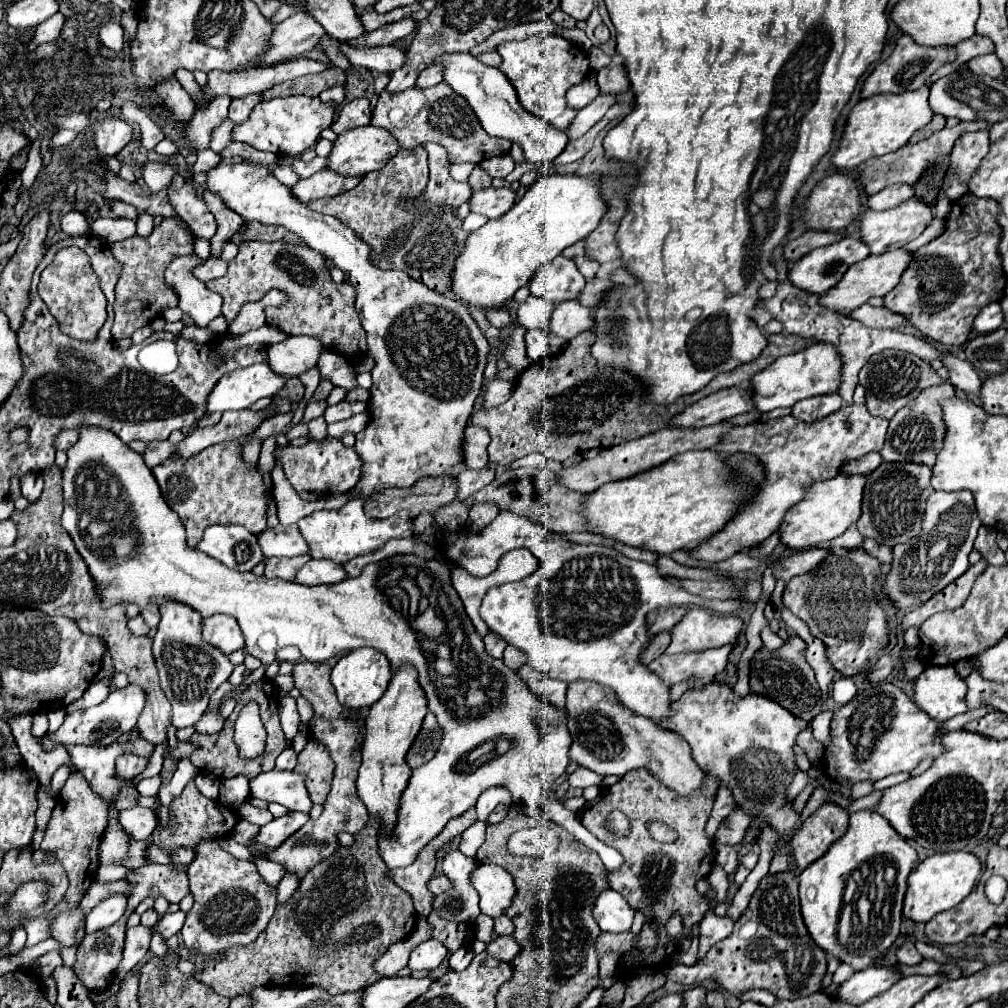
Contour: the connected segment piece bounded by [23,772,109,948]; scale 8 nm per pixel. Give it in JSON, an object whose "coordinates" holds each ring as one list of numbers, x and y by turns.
{"coordinates":[[71,772,69,780,65,782,63,790,59,792,59,800,61,800,61,828,59,828,59,802,57,802,55,812,51,814,51,820,47,824,45,838,43,838,39,850,33,854,33,860,35,860,35,864,41,864,43,854,53,852,53,856,57,858,57,862,63,864,63,868,65,868,67,876,69,876,69,888,67,888,63,900,46,917,23,920,23,928,27,930,25,948,29,948,31,944,43,942,49,936,49,926,57,917,57,914,67,910,69,906,79,904,81,898,85,896,85,892,89,890,89,886,97,878,99,836,103,836,103,832,107,828,109,802,105,802,97,792,89,792,89,784,87,784,87,780,83,780,83,776,79,772]]}

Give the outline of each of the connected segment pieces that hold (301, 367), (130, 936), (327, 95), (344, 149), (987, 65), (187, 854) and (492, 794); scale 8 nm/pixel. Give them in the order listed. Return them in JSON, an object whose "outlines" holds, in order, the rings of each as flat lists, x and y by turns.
{"outlines":[[[291,336,267,348,267,364,281,376,299,376,317,364,321,342,311,336]],[[141,924,137,928,127,930,123,960,119,962,119,968,115,970,117,980,123,980,127,976,127,972,131,972,143,960,143,956,149,950,149,940,151,940,151,930]],[[333,86,333,88,327,88,327,92,321,92,319,98,321,98,323,102,333,100,333,102,337,102,337,106,339,106,339,104,343,102,343,98,345,98,345,90,343,90,341,86]],[[363,126,363,128,351,128,337,136,333,142,333,150,327,158,327,168,333,170,339,176,365,176,369,172,381,170,399,150,397,140,383,128,375,126]],[[987,54,987,56,975,56,967,62,967,66,971,68,971,72,977,72,977,74,987,74,991,78,999,78,1003,74,1003,68,1001,68,1001,62,995,54]],[[179,848,179,850,171,852,171,856,173,856,173,864,191,864,191,860,193,860,193,852,195,852,195,850,191,850,191,848]],[[493,786,493,788,489,788,489,790,485,790,481,796,479,796,479,800,477,800,477,816,481,818,481,822,489,822,489,814,495,810,495,806,497,804,501,804,501,802,513,802,511,800,511,794,509,794,509,790,507,788,501,788,501,786]]]}

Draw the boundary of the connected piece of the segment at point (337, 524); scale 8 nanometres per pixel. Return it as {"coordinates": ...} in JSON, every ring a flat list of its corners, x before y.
{"coordinates":[[355,498,339,510,317,510,299,520,301,534,309,546,311,558,329,558,339,564,351,560,359,554,369,554,385,544,389,538,401,538,411,534,413,520,409,520,407,512,399,512,399,516,391,516,387,520,373,520,363,512,363,500]]}

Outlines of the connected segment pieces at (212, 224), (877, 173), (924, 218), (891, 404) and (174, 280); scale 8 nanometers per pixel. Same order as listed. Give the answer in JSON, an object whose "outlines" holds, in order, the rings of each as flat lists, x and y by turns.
{"outlines":[[[185,182,181,188,169,186,167,194,175,212,181,216,183,222,191,226,191,230,199,238,213,238,213,234,217,232,215,216,205,206,203,196,199,196,197,190,189,182]],[[973,120,973,122,959,122,957,126,953,128,943,128,941,132,937,132,933,138,929,140,923,140,923,142,917,142,917,144,905,144,903,148,899,148,897,152,891,152,891,154,885,154,885,156,879,156,879,158,871,158,863,164,859,164,859,184,863,188,865,194,875,194,891,184,915,184,921,176,921,172,937,158,943,158,945,154,949,154,949,150,953,148,955,144,955,136,963,136,965,132,975,132,975,130,985,130,987,128,987,122,985,120]],[[909,198,907,202,899,204,897,208,883,210,883,212,865,210,859,216,859,234,861,234,863,242,869,246,871,254,883,254,887,250,901,248,907,242,911,242,913,238,917,238,927,228,927,224,933,220,933,214,931,212,933,210,927,204,923,204,921,200,917,200,917,198]],[[879,352,871,356,871,360,867,360,867,364,859,372,859,384,865,388,867,410,871,412,871,416,881,416,887,420,891,420,895,412,901,410,909,400,913,400,921,390,944,382,946,381,939,378,927,362,907,352]],[[197,254,175,256,165,270,165,284,169,284,171,290,177,294,177,306,183,312,189,314,197,326,207,326,213,318,221,314,223,298,207,290,207,286,199,282,197,276,193,276,195,264,201,262,205,262,205,258,199,258]]]}

